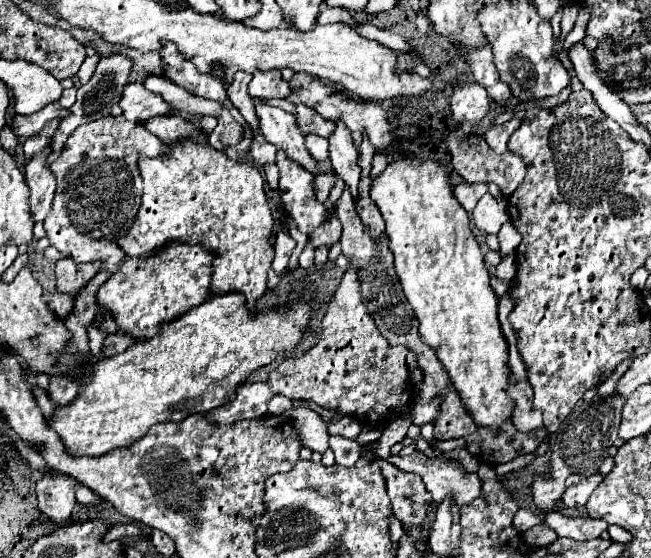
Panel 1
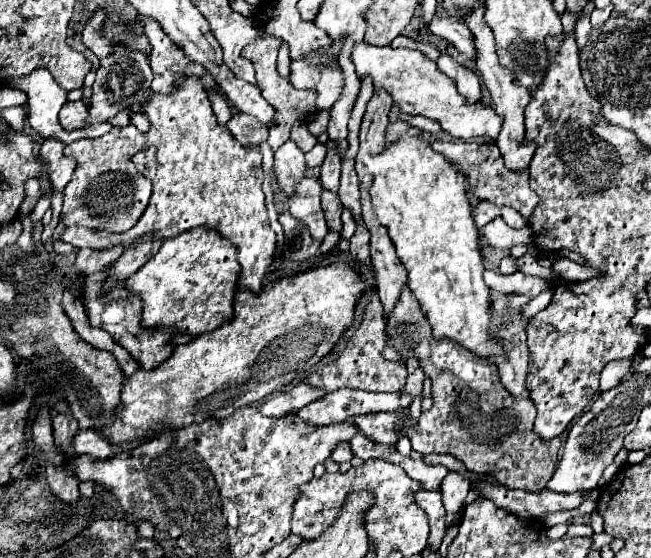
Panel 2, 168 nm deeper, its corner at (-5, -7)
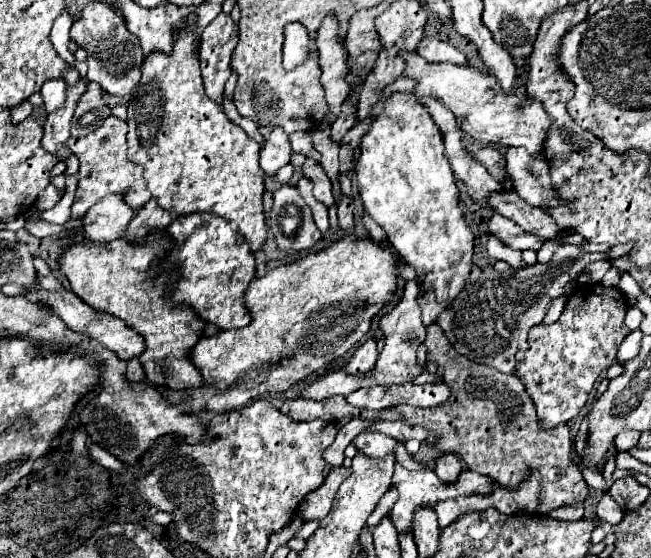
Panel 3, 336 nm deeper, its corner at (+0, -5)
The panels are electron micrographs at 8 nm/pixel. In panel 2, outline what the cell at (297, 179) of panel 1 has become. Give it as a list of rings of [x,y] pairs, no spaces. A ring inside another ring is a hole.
[[[287,140],[275,152],[275,162],[273,162],[275,178],[287,196],[293,192],[293,184],[305,176],[305,170],[307,170],[305,154],[299,150],[299,146],[293,140]]]

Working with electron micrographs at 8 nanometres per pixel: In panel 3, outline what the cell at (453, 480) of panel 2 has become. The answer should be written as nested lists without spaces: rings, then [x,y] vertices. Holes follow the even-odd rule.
[[[442,454],[438,460],[436,460],[436,468],[434,472],[438,474],[438,478],[444,482],[444,484],[454,484],[462,472],[462,462],[458,460],[458,456],[454,454]]]

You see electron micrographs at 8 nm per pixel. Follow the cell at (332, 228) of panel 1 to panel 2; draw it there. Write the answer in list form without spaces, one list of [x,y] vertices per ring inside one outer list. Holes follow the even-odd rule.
[[[323,188],[323,194],[321,194],[321,206],[323,206],[323,212],[325,212],[325,220],[327,220],[327,226],[329,230],[333,232],[341,232],[343,230],[343,224],[341,224],[341,200],[335,192],[329,192]]]

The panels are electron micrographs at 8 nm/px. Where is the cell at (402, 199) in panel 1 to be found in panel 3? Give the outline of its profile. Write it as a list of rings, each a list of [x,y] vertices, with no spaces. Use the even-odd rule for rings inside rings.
[[[394,94],[386,100],[384,110],[378,114],[370,132],[362,138],[356,176],[364,210],[376,220],[378,226],[382,226],[402,260],[414,266],[418,284],[430,288],[436,302],[450,306],[470,278],[474,236],[460,208],[456,180],[442,148],[442,132],[438,132],[438,126],[430,118],[426,106],[414,100],[414,94]]]

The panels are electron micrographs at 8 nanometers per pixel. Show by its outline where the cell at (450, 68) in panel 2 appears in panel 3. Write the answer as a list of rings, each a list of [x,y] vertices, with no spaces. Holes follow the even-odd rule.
[[[422,38],[416,52],[426,60],[426,62],[450,62],[458,66],[468,66],[468,60],[462,52],[458,52],[454,46],[448,42],[436,40],[436,38]]]

